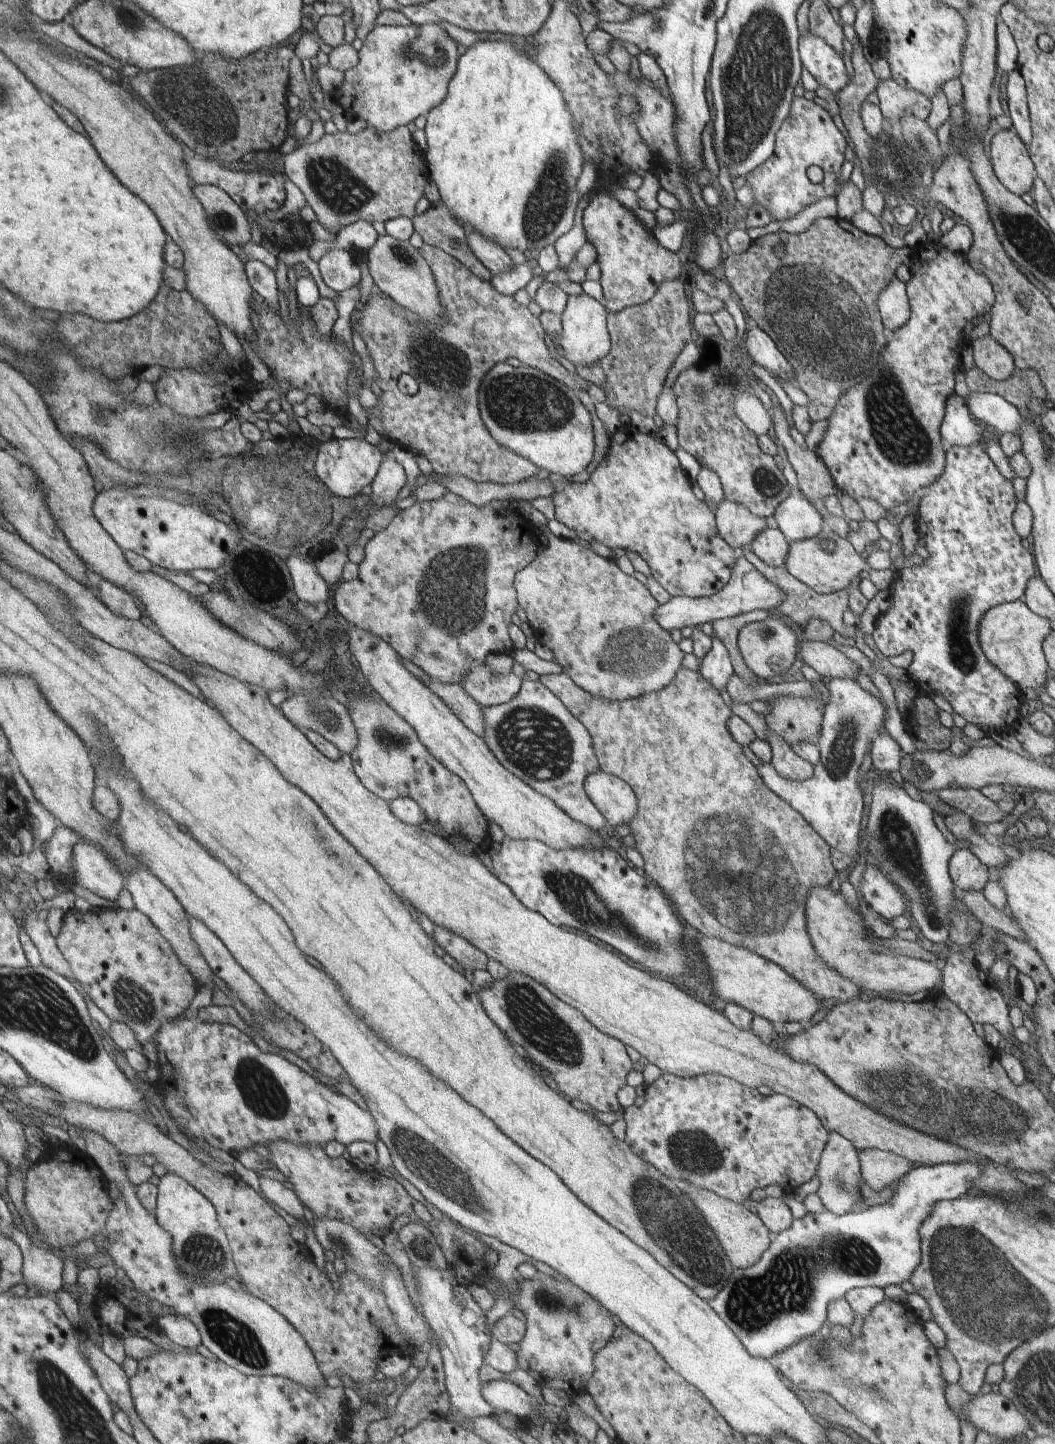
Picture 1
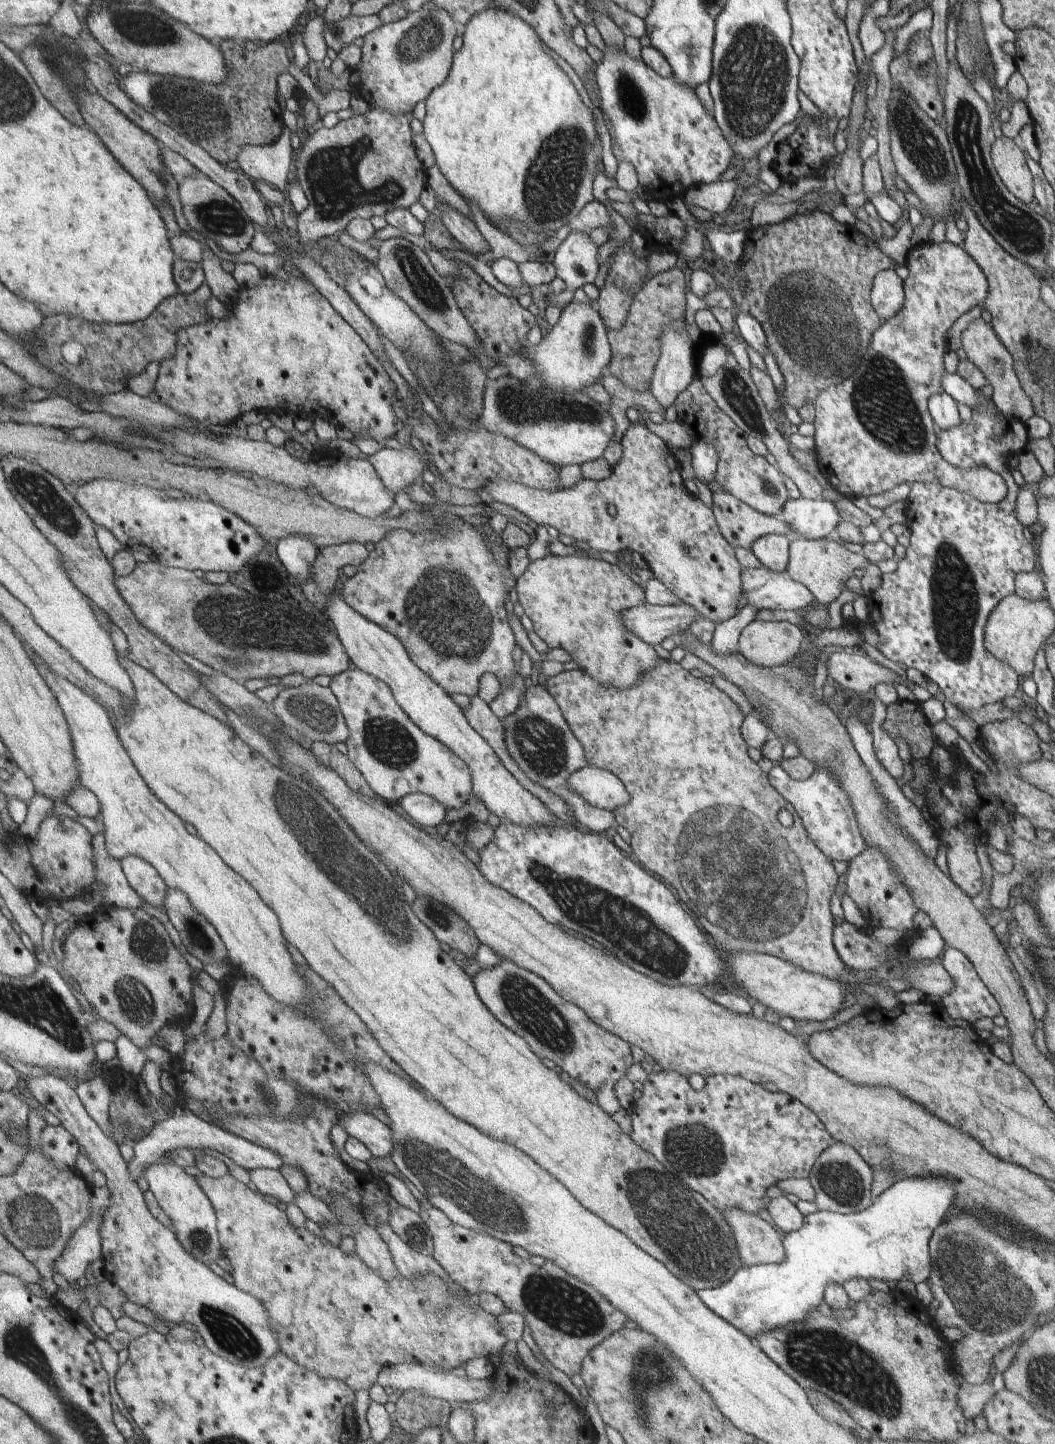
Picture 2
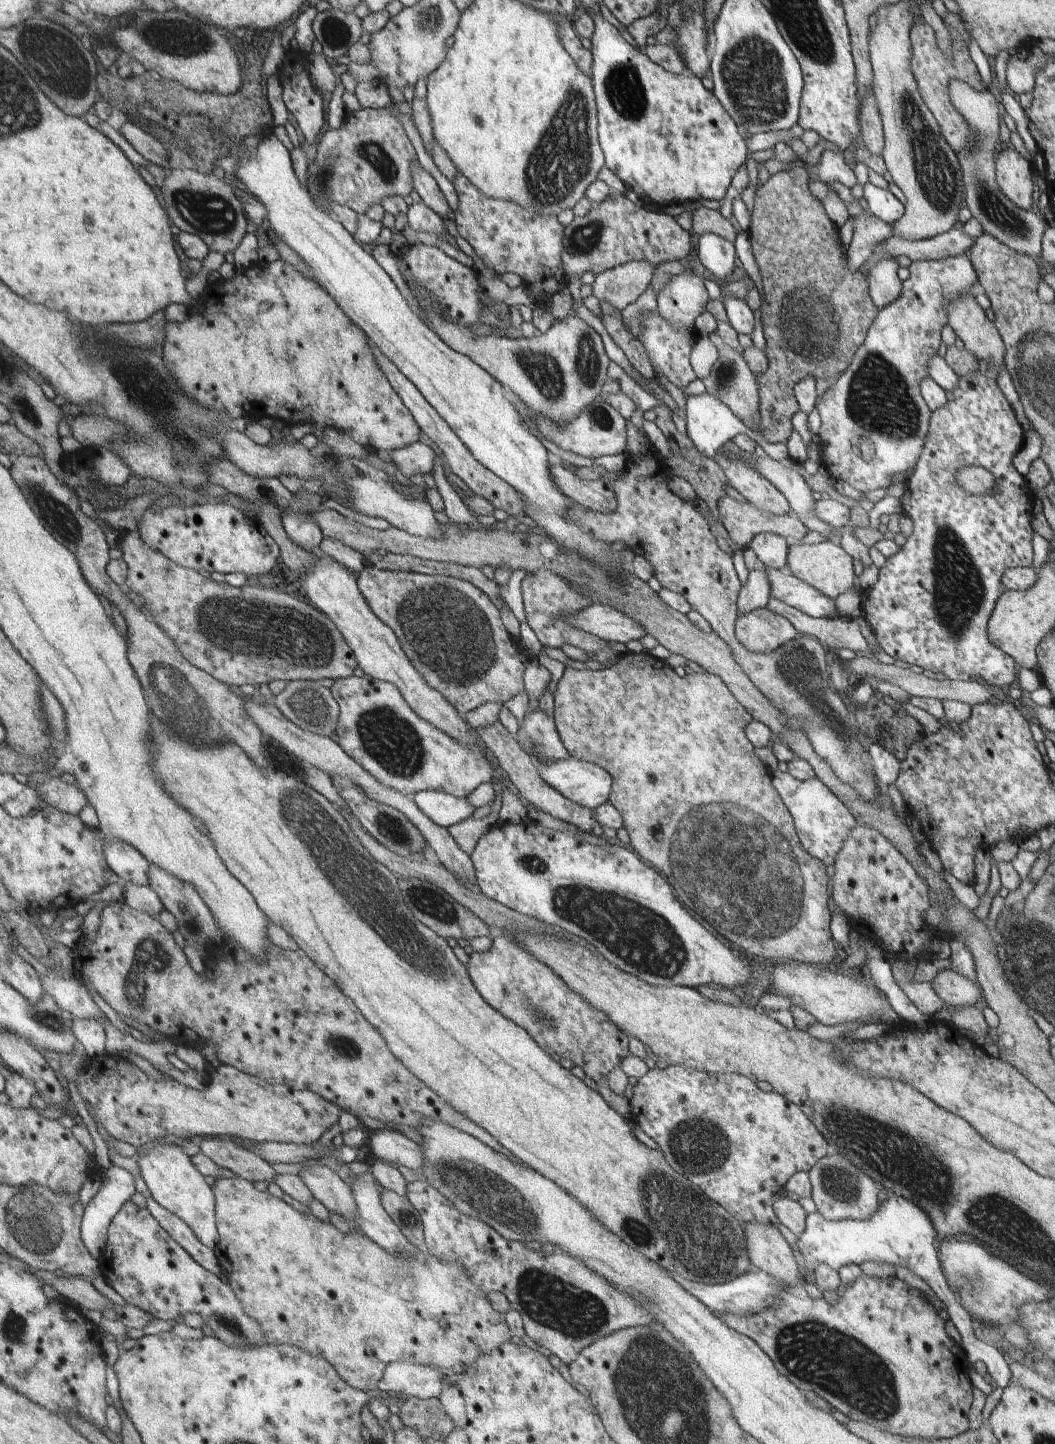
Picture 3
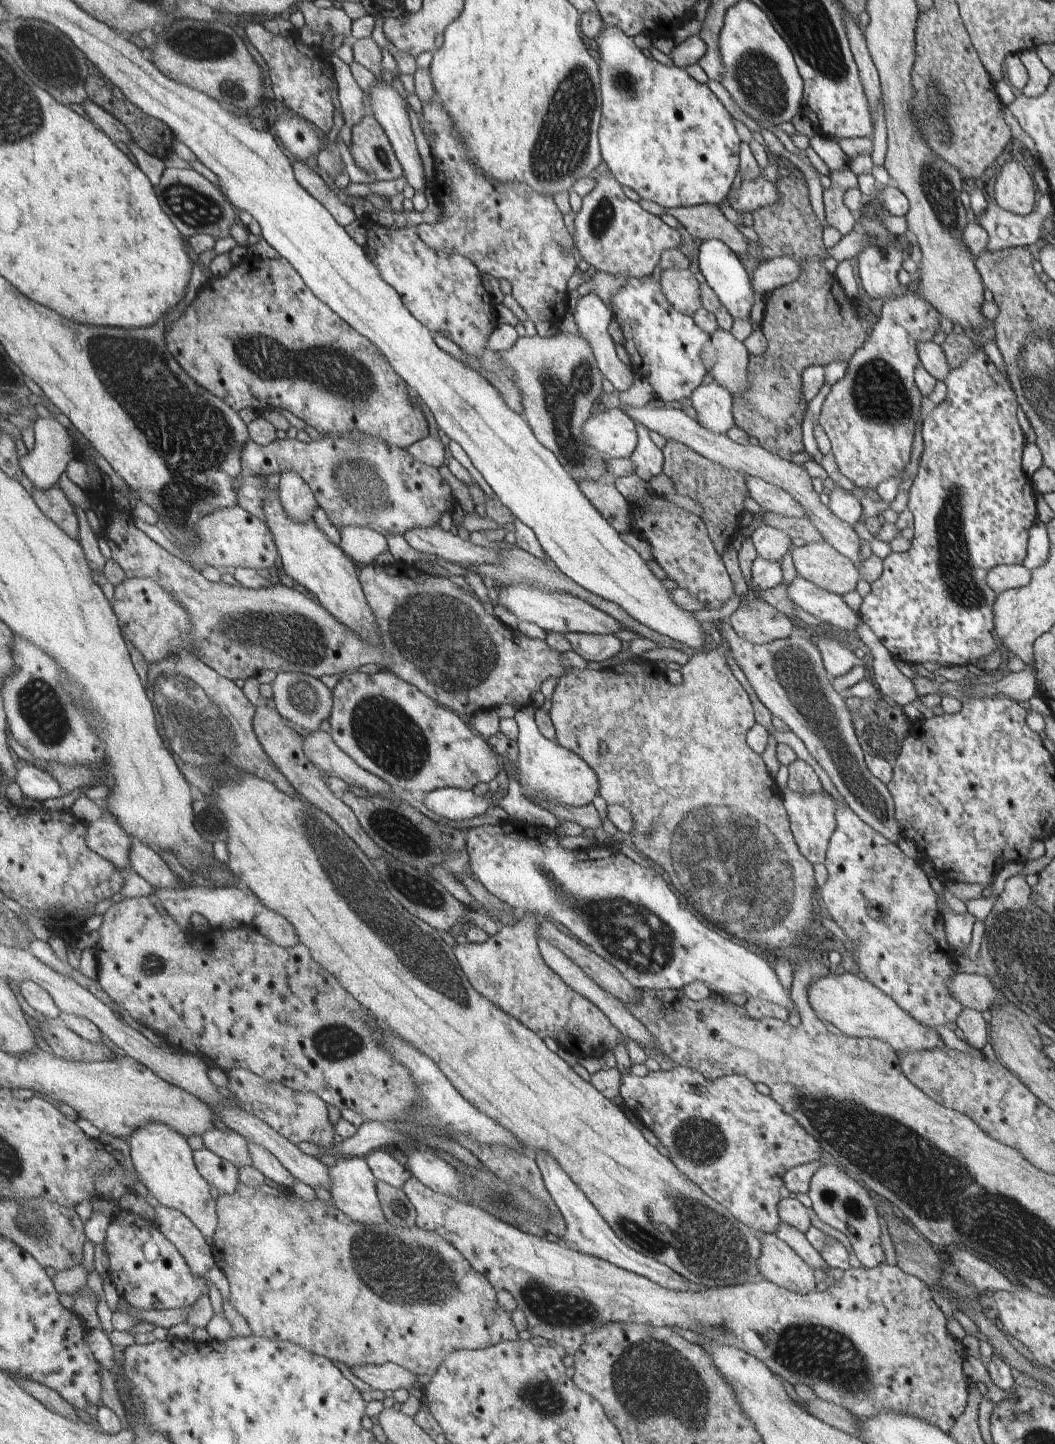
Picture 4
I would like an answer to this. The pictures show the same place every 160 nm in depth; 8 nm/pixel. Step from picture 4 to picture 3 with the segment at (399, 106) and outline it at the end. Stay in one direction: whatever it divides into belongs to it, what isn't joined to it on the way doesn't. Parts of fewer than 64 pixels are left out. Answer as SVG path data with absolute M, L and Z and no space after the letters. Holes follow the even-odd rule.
M422 167L415 168L415 189L426 203L442 219L454 219L455 212L448 205L444 193L438 187L436 180Z

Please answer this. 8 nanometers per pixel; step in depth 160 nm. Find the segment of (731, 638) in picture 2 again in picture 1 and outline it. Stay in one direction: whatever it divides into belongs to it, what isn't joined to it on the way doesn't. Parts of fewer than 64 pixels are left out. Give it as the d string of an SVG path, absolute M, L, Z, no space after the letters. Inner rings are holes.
M712 636L711 650L704 656L702 666L699 667L698 672L716 690L722 692L724 689L727 689L727 681L734 674L734 670L728 650L718 636Z

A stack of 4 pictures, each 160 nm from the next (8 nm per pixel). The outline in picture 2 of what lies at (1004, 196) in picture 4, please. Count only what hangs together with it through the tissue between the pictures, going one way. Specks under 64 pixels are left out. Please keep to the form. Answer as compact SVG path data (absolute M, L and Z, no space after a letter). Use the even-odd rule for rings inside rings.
M1004 136L995 138L991 159L1006 188L1022 202L1031 202L1034 197L1033 176L1027 165L1027 156L1017 140Z

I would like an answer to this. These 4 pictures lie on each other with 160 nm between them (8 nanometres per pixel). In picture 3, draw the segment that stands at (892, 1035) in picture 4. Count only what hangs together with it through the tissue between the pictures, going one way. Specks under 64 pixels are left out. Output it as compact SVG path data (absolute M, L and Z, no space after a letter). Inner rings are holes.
M772 960L774 968L770 974L770 985L774 993L788 996L791 1004L804 1008L816 1020L824 1025L844 1024L855 1020L868 1020L866 1024L883 1022L889 1028L898 1022L898 1015L890 1008L886 998L878 994L878 988L859 980L843 976L841 971L829 968L818 968L809 963L798 963L792 960Z

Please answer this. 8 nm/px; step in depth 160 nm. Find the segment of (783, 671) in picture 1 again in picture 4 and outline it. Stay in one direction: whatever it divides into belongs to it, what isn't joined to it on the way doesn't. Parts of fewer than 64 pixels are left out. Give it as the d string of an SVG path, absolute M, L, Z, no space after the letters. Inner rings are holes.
M758 595L750 597L749 608L738 608L730 617L734 630L745 640L755 645L787 639L796 629L790 617L776 610Z

